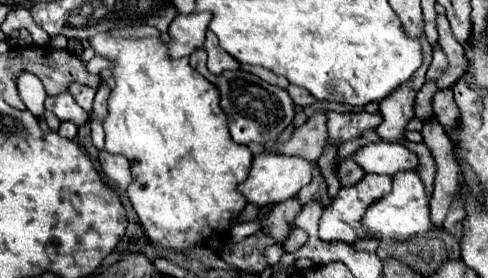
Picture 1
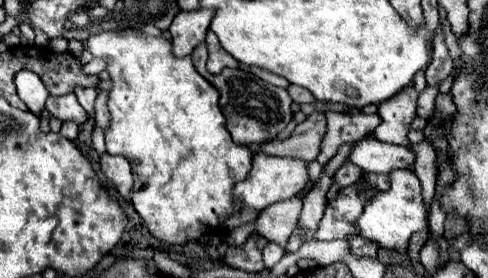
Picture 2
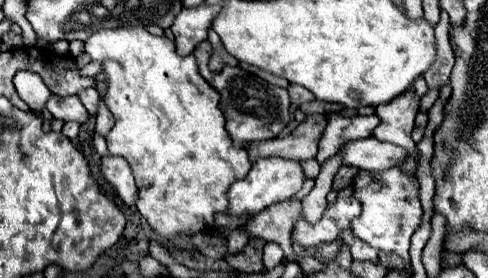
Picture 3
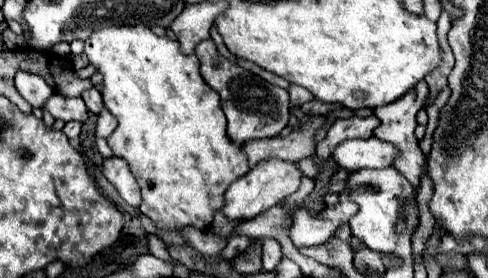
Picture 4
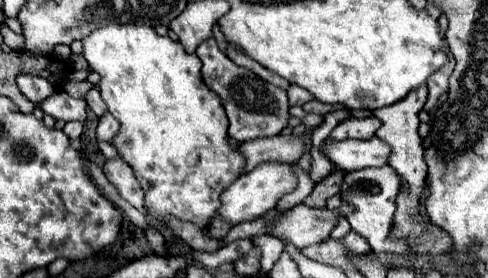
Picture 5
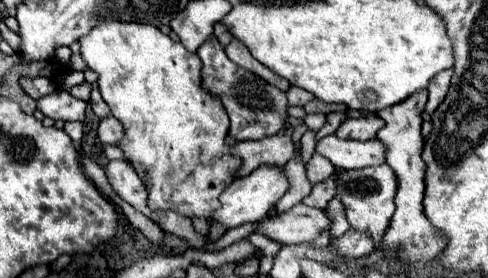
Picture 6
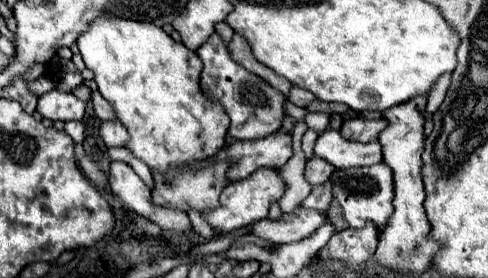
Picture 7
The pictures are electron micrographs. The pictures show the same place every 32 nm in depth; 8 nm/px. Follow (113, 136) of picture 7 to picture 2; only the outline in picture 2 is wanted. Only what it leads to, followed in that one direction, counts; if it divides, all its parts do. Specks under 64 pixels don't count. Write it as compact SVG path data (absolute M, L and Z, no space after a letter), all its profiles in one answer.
M102 90L98 94L98 98L96 98L96 116L94 116L94 120L96 120L96 126L102 128L102 130L106 130L110 126L110 122L108 122L110 120L110 112L106 108L106 90Z

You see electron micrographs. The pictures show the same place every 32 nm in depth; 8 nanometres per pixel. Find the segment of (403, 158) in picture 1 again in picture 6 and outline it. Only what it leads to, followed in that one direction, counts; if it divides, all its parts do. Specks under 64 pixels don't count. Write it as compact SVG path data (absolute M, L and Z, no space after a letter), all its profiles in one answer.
M328 134L316 142L316 152L328 158L338 170L384 164L384 144L380 144L380 140L368 140L368 144L364 144Z

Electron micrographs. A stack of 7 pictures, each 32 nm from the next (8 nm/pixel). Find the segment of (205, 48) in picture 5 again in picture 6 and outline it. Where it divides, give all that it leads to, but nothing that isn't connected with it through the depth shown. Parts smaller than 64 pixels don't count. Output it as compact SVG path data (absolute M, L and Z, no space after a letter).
M212 34L198 50L204 68L202 68L202 88L216 98L222 98L226 114L230 116L230 136L234 140L258 140L272 134L278 134L284 128L286 114L286 94L272 84L264 82L256 74L236 66L228 56L220 40Z

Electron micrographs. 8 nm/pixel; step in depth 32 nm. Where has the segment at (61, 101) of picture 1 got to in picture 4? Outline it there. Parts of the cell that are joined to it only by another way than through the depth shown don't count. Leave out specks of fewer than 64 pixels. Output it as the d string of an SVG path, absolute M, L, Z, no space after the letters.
M52 94L46 100L44 108L56 120L64 120L64 122L70 122L70 120L84 122L88 118L88 108L86 108L82 98L68 98L68 96L62 96L62 94Z

